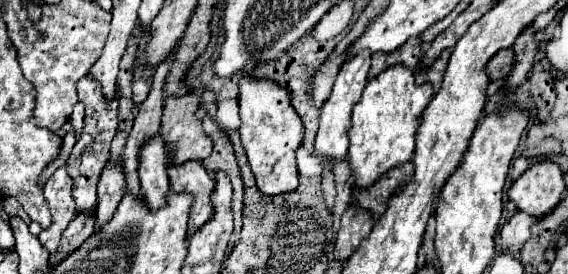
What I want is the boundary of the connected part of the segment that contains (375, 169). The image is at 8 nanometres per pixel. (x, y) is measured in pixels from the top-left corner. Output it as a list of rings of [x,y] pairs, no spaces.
[[[388,67],[378,77],[368,81],[360,101],[354,105],[352,127],[348,129],[350,179],[356,189],[364,191],[366,187],[372,187],[386,171],[412,159],[420,117],[430,99],[432,85],[416,85],[414,71],[408,67]]]

